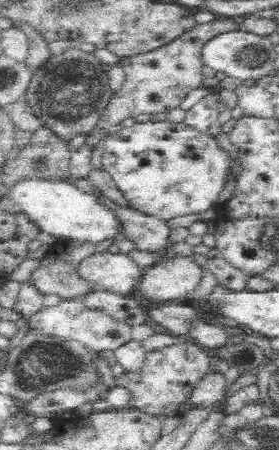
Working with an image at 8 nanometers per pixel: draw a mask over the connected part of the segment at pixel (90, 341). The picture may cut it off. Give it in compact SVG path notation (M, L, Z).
M78 298L63 299L55 307L43 307L29 319L30 329L37 329L45 335L61 341L77 341L83 348L95 352L114 351L132 339L132 327L112 319L109 315L87 308Z

